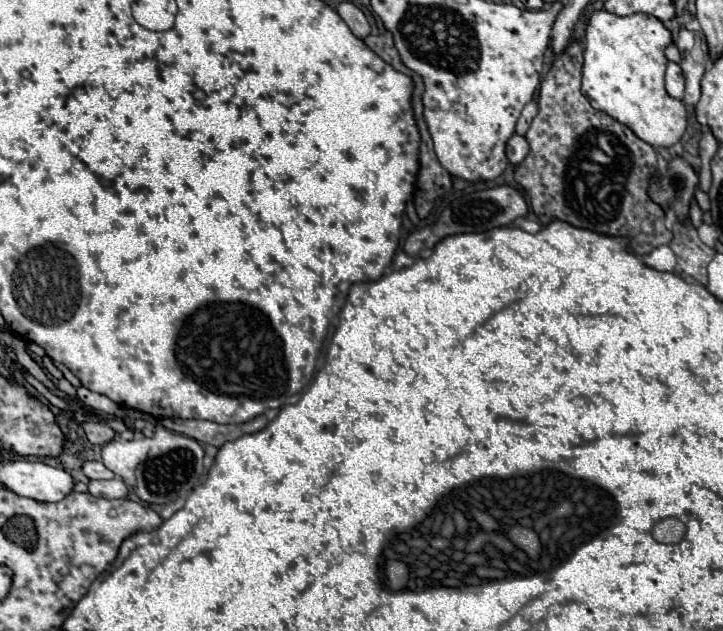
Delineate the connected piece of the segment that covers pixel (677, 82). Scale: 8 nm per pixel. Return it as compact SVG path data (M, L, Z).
M669 62L667 64L667 74L665 74L665 88L669 92L669 96L681 100L683 98L683 90L685 90L685 78L683 72L679 68L679 64Z

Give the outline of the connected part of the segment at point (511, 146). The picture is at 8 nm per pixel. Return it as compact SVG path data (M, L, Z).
M513 134L507 142L507 158L511 164L519 164L525 160L525 156L529 154L529 142L525 136Z

